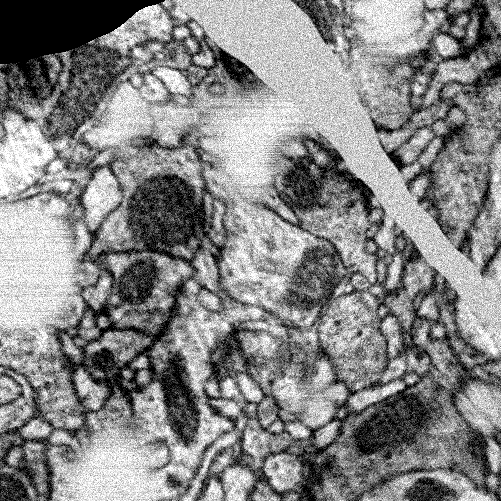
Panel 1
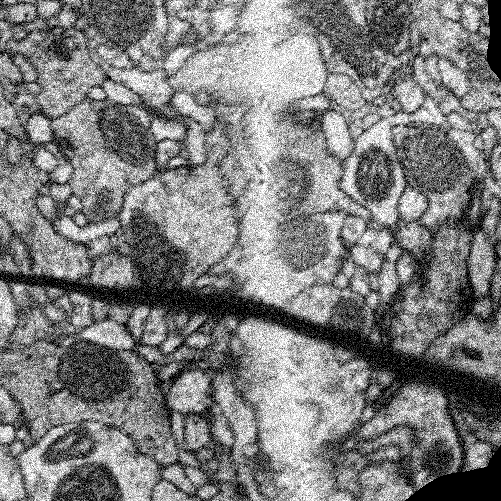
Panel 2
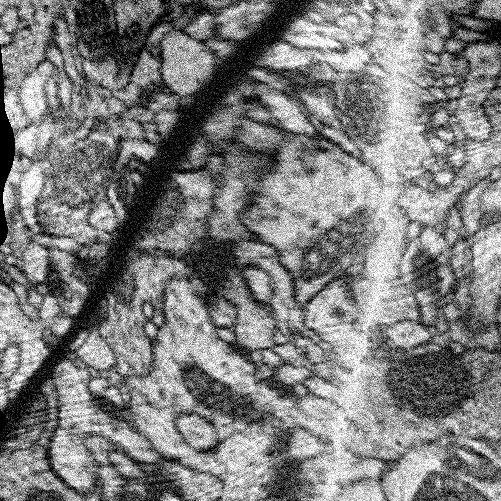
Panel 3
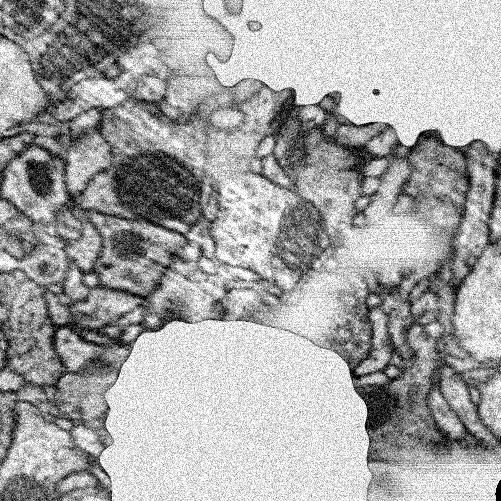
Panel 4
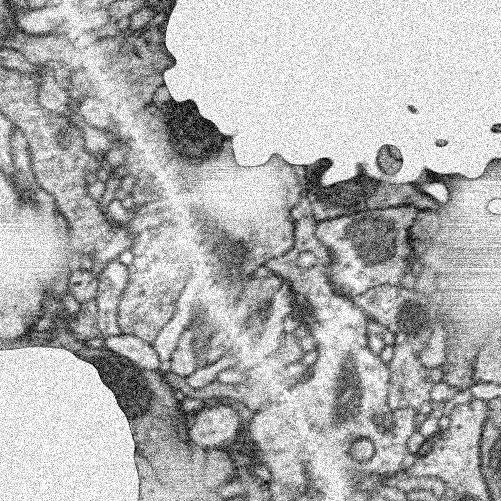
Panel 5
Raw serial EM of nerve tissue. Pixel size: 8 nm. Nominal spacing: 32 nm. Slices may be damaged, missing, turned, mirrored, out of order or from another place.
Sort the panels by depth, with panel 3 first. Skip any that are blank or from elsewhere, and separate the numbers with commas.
3, 2, 5, 1, 4

